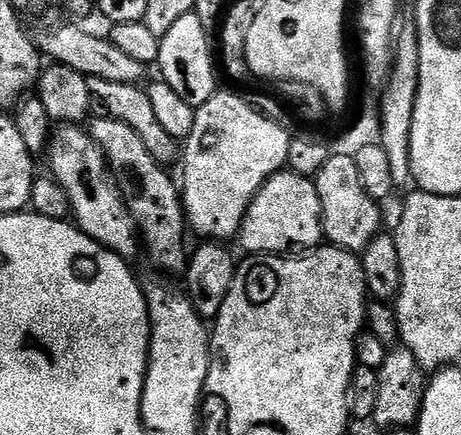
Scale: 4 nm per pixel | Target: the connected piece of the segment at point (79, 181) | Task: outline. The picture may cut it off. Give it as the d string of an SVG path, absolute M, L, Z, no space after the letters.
M76 123L57 124L46 138L47 157L47 172L67 197L71 216L76 216L76 228L110 252L132 259L136 249L138 253L138 226L120 198L120 189L116 186L116 179L100 144L88 134L87 128Z

